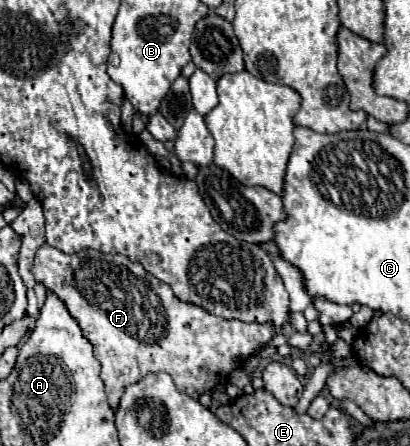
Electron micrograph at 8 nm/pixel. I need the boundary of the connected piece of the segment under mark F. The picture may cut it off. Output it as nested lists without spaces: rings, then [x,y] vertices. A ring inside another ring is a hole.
[[[48,243],[42,245],[34,259],[34,277],[42,281],[46,289],[54,291],[68,307],[70,315],[78,321],[84,337],[94,345],[94,355],[102,363],[102,381],[110,407],[116,411],[124,389],[140,381],[148,373],[168,373],[180,393],[198,399],[204,391],[214,389],[220,381],[226,383],[230,373],[250,359],[262,345],[266,345],[276,333],[274,323],[244,323],[238,319],[220,319],[194,303],[176,299],[172,289],[150,275],[140,263],[132,263],[124,255],[106,255],[94,249],[86,249],[74,255],[66,255]]]

